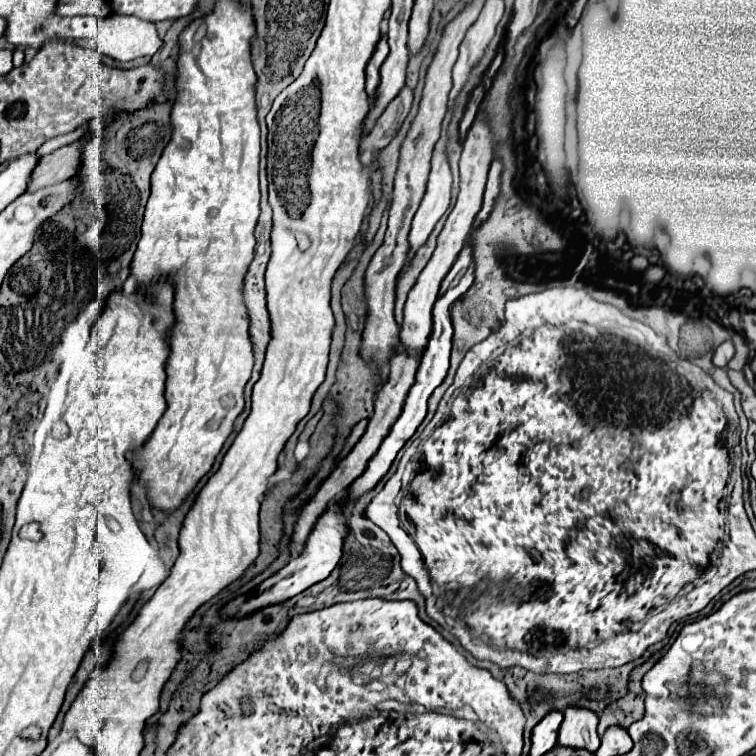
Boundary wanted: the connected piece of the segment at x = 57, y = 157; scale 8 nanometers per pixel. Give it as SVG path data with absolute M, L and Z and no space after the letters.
M72 142L64 148L54 150L52 154L44 156L32 174L28 190L38 190L42 186L56 184L56 182L62 182L62 180L68 180L70 176L74 176L76 170L80 168L82 146L84 144Z

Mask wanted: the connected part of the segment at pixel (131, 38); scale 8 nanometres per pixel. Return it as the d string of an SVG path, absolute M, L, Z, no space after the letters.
M116 14L100 22L100 28L104 28L108 40L92 40L88 48L120 62L128 62L140 56L154 56L162 46L162 40L158 38L154 24L136 16L124 18L122 28L118 32L118 38L122 40L116 40Z

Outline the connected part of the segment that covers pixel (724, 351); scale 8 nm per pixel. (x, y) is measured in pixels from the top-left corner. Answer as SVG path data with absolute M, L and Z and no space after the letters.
M726 340L726 342L722 342L716 350L714 350L714 366L718 366L718 368L726 368L726 364L732 360L732 356L734 356L734 344L730 342L730 340Z

